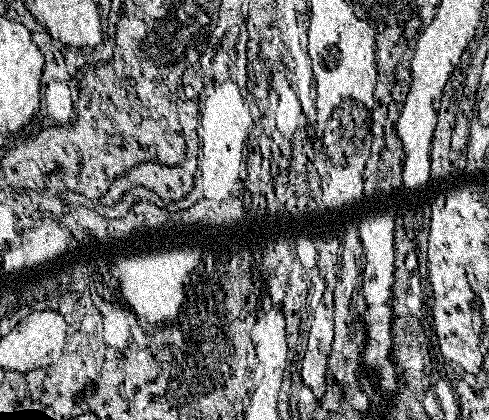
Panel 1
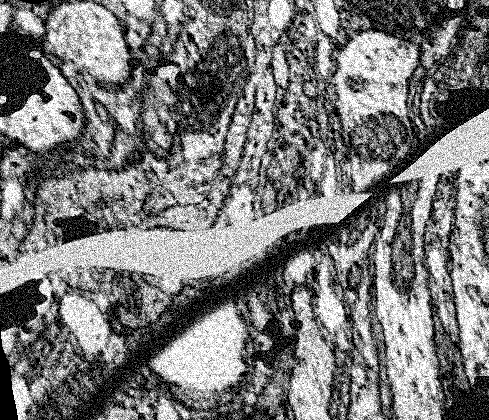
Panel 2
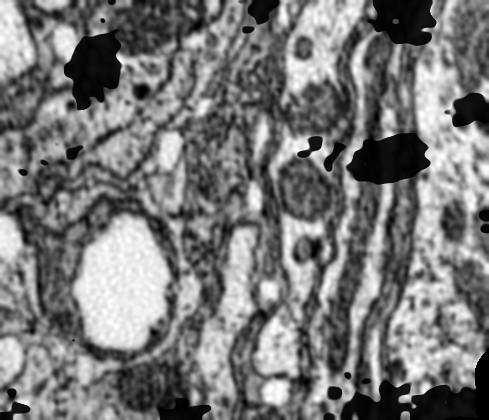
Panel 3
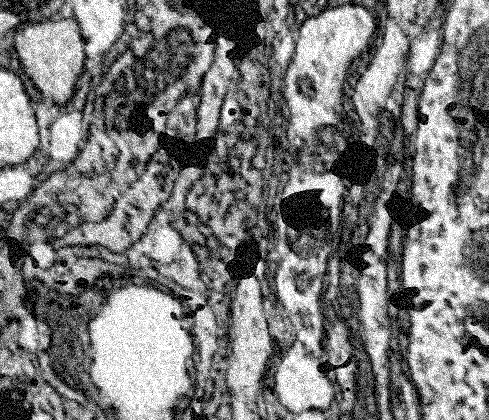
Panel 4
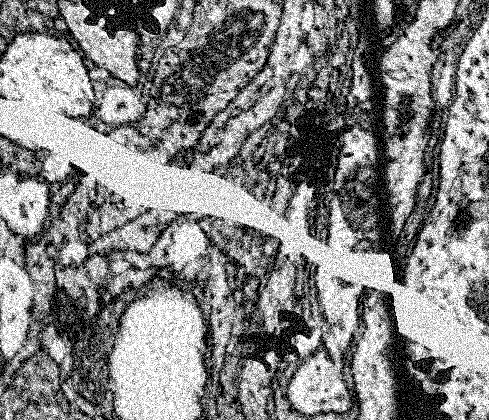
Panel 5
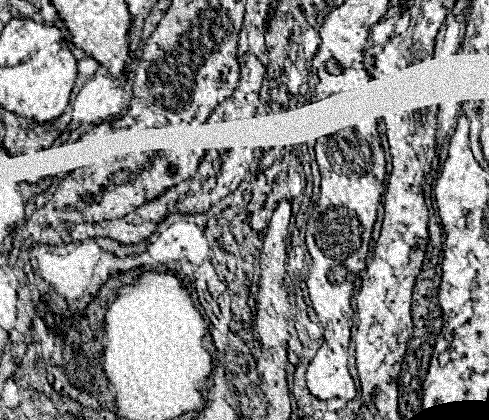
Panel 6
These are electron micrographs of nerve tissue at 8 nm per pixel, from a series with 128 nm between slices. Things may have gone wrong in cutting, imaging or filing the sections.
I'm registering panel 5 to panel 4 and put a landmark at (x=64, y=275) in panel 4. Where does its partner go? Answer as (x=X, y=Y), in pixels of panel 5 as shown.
(x=92, y=272)

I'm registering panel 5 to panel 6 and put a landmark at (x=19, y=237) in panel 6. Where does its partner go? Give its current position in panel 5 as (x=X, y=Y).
(x=42, y=263)

